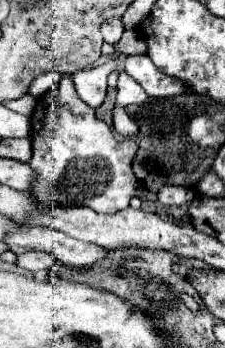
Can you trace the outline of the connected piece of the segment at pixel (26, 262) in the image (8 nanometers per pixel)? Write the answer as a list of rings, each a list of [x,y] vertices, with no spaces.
[[[29,251],[29,253],[23,253],[17,257],[17,267],[23,267],[27,271],[47,271],[51,265],[53,265],[53,257],[49,253],[43,253],[43,251]]]

